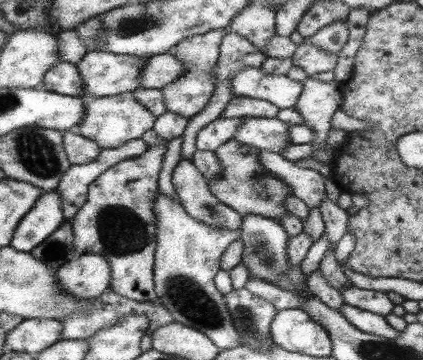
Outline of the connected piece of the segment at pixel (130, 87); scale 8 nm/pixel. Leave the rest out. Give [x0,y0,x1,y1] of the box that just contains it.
[76,50,148,100]

